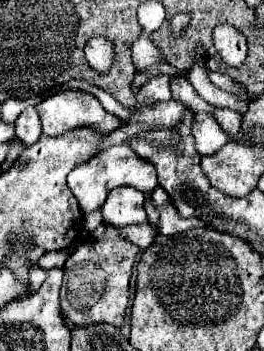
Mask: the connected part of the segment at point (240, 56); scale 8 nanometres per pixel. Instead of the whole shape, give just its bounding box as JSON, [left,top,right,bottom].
[213,25,247,66]

